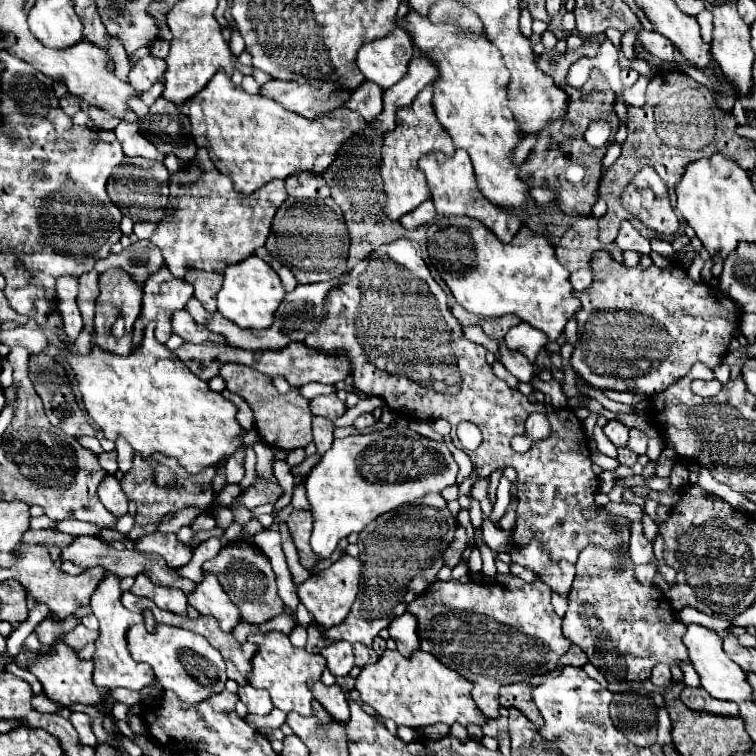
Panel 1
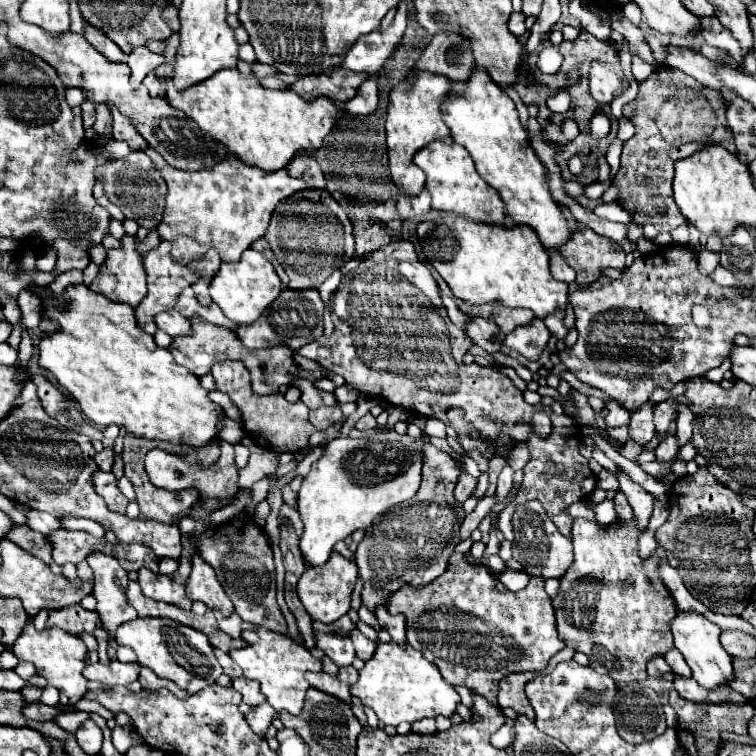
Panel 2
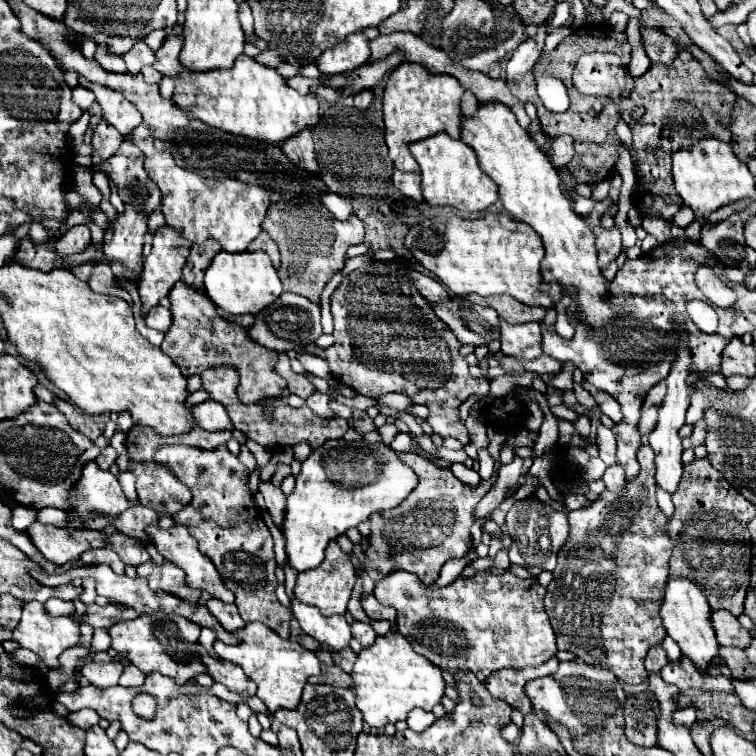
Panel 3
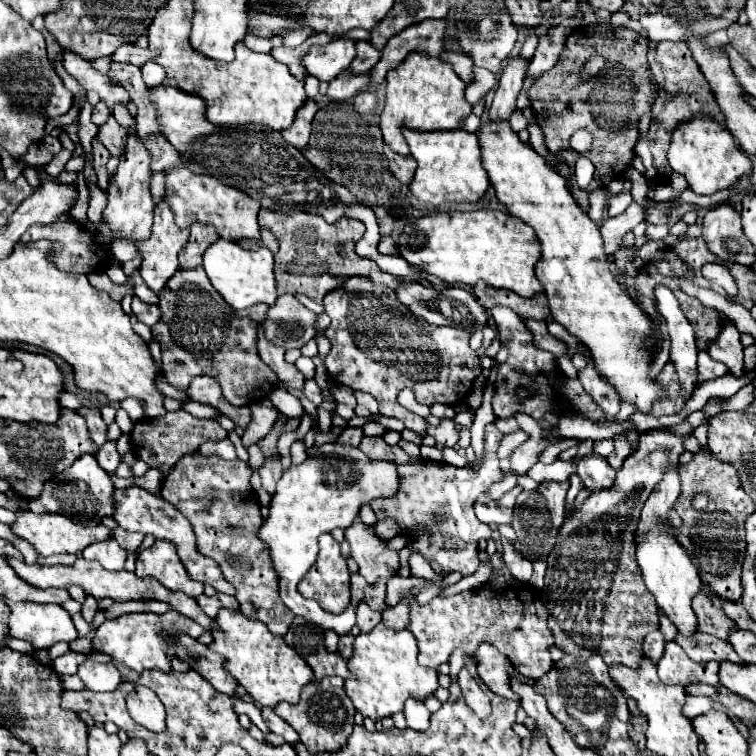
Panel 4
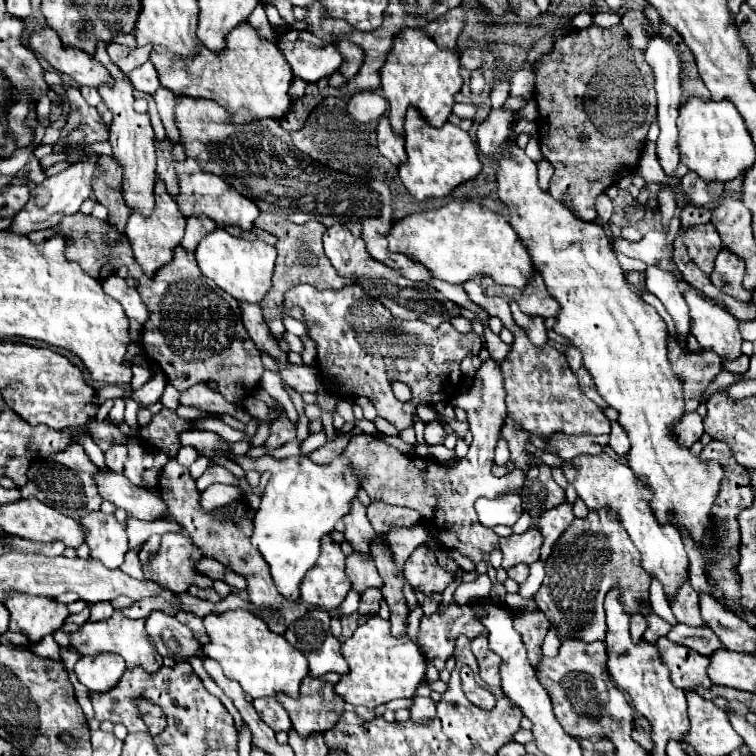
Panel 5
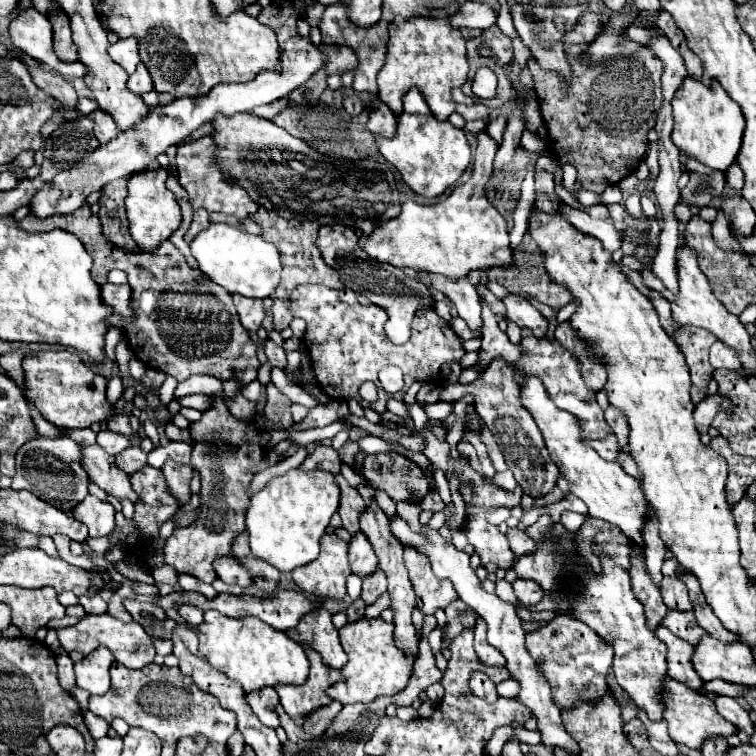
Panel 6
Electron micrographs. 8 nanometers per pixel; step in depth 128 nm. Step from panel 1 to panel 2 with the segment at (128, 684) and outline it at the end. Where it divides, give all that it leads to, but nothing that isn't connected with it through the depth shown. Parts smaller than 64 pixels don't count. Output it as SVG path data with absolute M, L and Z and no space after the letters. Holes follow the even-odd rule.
M92 552L86 562L94 570L94 596L98 600L96 610L104 622L104 628L108 632L116 632L120 624L138 616L136 610L126 604L124 588L116 584L116 578L120 578L120 584L126 586L126 572L114 556L104 552ZM112 660L108 666L90 664L84 668L84 676L106 686L126 686L138 678L138 664L122 664L118 660Z

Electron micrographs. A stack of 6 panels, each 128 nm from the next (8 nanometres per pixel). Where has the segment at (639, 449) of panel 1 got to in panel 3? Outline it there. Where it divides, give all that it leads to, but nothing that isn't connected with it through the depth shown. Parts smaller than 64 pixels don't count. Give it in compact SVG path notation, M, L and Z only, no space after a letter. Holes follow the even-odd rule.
M660 380L654 388L650 388L650 392L644 400L644 406L642 406L640 422L638 422L640 434L650 434L656 428L658 410L660 410L660 404L664 400L664 394L666 394L666 380Z

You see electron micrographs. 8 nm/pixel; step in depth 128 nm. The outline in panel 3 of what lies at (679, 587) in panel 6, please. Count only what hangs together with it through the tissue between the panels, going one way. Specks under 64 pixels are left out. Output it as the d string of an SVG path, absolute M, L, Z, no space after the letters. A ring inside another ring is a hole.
M724 608L712 610L712 628L716 632L718 644L722 644L722 646L746 648L752 640L750 632L744 626L740 626L738 618Z

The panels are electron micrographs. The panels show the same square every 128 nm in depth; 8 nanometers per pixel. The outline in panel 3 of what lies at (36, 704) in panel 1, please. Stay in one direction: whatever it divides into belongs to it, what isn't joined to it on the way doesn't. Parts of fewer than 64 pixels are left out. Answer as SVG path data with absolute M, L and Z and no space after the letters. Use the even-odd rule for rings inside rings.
M80 710L80 712L74 712L74 714L68 714L68 720L72 720L74 726L80 726L84 730L90 730L92 726L98 724L100 716L94 710Z

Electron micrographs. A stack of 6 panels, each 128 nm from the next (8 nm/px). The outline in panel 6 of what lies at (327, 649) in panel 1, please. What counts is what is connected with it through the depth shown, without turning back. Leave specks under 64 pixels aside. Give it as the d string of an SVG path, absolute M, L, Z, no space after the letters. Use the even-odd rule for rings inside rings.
M290 470L284 476L272 478L258 494L250 496L246 510L246 530L250 534L252 554L270 562L280 572L292 572L316 560L320 553L320 539L332 514L338 508L340 490L332 474ZM350 574L346 579L346 588L348 596L352 600L360 598L360 592L362 591L362 579L355 574Z

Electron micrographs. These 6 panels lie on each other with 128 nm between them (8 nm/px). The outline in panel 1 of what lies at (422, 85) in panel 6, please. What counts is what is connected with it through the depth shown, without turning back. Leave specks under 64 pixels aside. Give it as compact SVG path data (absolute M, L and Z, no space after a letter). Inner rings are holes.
M428 84L410 106L398 110L398 122L392 132L384 134L384 146L382 146L382 166L380 176L384 180L384 192L388 194L388 202L384 206L384 214L390 220L400 220L400 216L412 212L416 206L420 206L424 200L430 198L428 184L424 180L424 174L418 168L418 160L428 152L444 152L446 156L454 154L454 144L436 120L434 108L432 108L432 84Z

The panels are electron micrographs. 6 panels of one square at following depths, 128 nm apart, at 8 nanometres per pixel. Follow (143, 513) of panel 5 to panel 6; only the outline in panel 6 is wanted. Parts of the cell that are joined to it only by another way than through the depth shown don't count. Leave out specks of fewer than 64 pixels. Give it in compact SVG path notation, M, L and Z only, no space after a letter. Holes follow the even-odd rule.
M84 444L80 464L88 472L88 476L96 480L96 484L102 490L114 494L116 498L128 498L136 502L138 496L130 488L128 476L120 472L120 468L116 468L114 456L108 454L104 448L100 448L98 444Z

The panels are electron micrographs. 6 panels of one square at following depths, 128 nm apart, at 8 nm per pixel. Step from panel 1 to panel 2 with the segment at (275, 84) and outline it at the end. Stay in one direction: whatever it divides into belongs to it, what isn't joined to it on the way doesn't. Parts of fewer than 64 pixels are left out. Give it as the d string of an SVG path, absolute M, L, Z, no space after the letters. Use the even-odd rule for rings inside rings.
M330 68L328 72L308 74L300 78L298 82L292 84L292 90L308 100L320 94L334 102L348 102L350 98L356 96L356 88L364 80L368 80L364 72L356 74L356 72L348 72L346 68Z

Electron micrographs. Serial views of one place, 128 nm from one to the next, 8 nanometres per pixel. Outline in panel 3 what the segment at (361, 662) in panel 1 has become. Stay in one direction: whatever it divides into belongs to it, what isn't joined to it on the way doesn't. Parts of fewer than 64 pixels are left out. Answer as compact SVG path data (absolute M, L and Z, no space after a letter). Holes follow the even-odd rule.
M354 620L352 622L352 636L358 638L362 646L370 646L374 642L374 638L376 638L376 632L374 632L374 628L370 624Z

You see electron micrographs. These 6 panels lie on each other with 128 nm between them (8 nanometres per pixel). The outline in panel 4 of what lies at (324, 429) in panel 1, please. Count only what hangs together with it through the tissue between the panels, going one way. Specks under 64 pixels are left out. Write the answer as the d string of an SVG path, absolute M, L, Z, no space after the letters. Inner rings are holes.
M308 378L308 380L304 382L302 392L304 392L304 396L306 396L310 402L314 402L314 406L320 406L320 402L322 402L322 394L320 394L318 384L316 384L312 378Z

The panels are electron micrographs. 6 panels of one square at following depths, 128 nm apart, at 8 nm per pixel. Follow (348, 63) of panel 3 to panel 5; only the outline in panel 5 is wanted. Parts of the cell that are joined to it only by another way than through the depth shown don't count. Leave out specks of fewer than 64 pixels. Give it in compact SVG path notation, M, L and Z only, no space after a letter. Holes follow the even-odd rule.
M288 30L278 46L288 60L294 78L302 78L304 82L318 82L320 78L334 74L342 64L342 56L334 44L328 44L310 32Z

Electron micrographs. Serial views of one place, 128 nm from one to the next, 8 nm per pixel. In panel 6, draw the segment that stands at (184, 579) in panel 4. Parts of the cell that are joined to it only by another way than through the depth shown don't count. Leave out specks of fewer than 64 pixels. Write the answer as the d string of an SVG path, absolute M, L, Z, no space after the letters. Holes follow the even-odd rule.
M212 396L212 408L208 408L208 412L202 412L202 418L198 422L192 422L188 432L192 436L190 466L198 470L202 480L198 520L172 532L172 536L164 544L164 560L166 564L174 566L176 572L186 572L202 582L212 584L216 580L212 562L220 556L230 556L232 542L238 534L244 532L244 512L248 508L248 488L252 480L252 474L248 470L264 464L264 450L260 448L262 430L254 420L232 416L224 398ZM210 436L224 438L224 444L208 442L206 438ZM226 448L236 452L220 452Z

